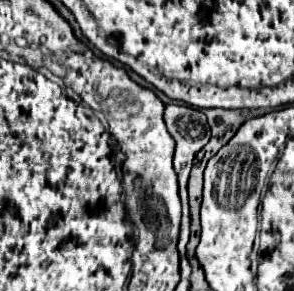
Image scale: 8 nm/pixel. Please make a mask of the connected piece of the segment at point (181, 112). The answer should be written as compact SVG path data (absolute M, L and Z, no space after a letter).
M167 105L165 107L165 123L169 133L175 137L175 171L179 177L179 195L183 213L189 213L189 197L187 197L187 181L191 175L195 155L207 145L211 139L211 129L207 125L207 117L203 111L189 105Z

